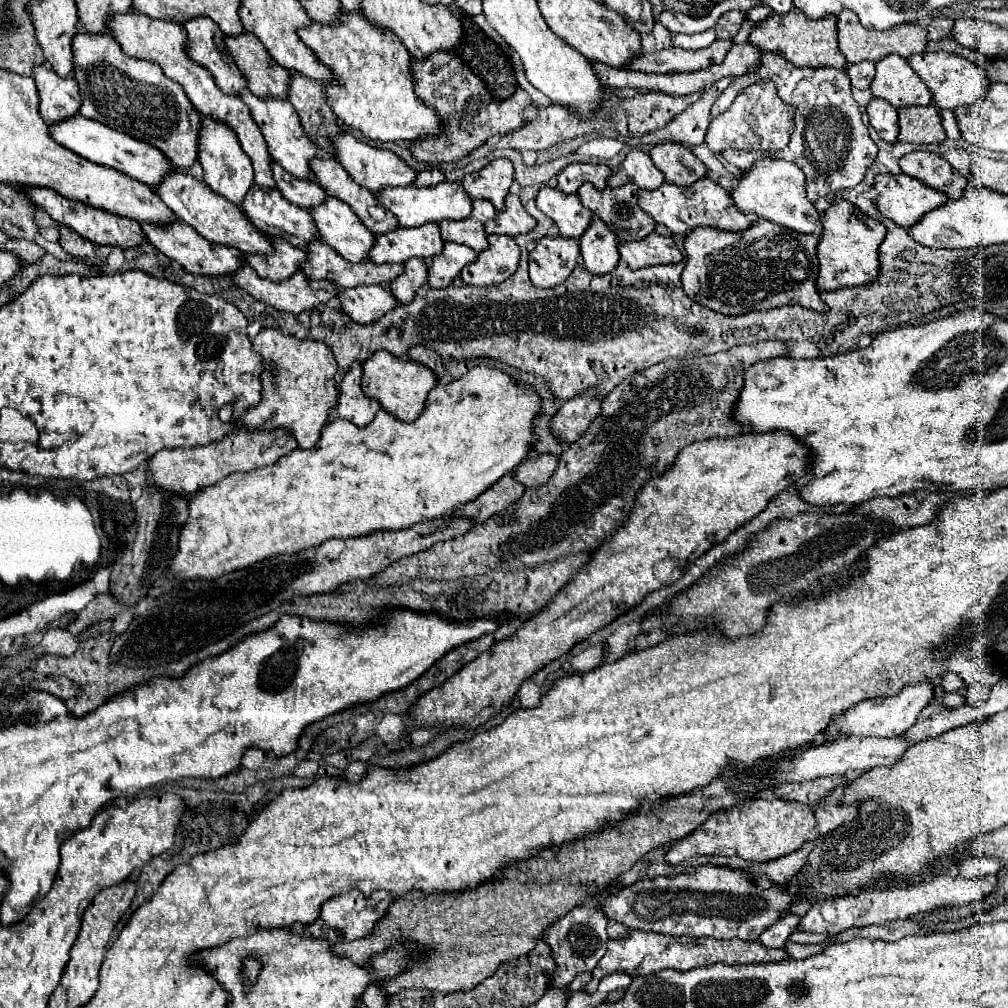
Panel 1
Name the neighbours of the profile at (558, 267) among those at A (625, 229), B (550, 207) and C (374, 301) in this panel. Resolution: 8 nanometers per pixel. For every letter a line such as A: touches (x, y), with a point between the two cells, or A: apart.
A: apart
B: touches (569, 237)
C: apart

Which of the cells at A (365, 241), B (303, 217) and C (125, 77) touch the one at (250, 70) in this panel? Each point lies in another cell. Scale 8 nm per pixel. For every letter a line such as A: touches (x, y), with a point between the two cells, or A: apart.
A: apart
B: apart
C: apart

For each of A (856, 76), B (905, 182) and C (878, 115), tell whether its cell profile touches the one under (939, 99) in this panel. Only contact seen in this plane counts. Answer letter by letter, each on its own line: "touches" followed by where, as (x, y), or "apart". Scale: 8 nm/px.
A: apart
B: apart
C: apart

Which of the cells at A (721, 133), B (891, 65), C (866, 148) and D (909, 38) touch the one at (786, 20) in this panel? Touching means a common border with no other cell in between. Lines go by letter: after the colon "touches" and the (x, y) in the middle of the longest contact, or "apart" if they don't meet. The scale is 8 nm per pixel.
A: apart
B: apart
C: touches (796, 65)
D: touches (837, 42)

